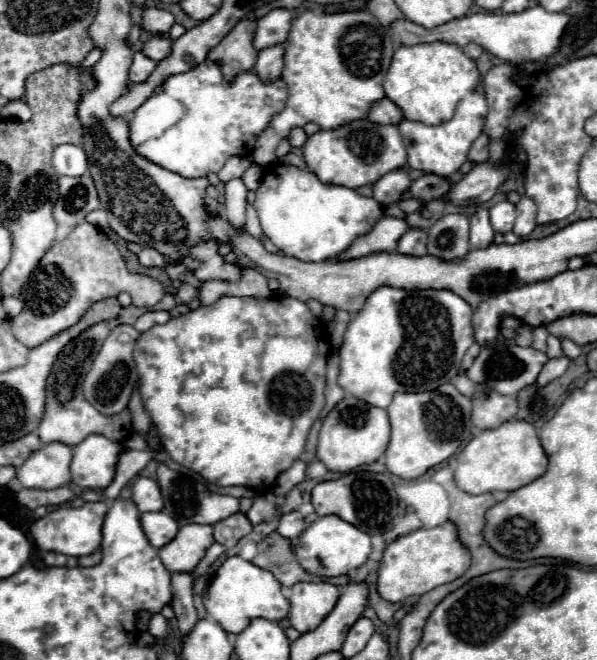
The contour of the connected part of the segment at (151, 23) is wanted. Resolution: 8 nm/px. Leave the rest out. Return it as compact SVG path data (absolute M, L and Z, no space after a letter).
M158 7L144 9L142 13L142 27L152 35L166 35L168 29L174 25L174 17Z

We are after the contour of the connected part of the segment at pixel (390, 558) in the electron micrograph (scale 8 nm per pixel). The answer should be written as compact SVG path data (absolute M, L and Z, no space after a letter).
M450 521L432 529L412 531L386 547L378 569L378 593L390 603L404 603L462 577L470 567L470 559L470 549L460 541L456 525Z

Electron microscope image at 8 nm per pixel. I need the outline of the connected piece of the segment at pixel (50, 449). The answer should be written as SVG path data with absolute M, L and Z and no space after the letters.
M48 443L28 457L16 477L26 489L56 489L70 483L70 461L70 445Z

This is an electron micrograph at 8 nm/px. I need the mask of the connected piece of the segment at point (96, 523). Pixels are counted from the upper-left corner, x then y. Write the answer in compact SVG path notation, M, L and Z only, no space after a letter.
M104 501L84 503L82 507L56 507L42 519L36 519L30 527L30 533L40 551L56 551L72 557L84 557L94 553L102 543L102 523L108 507Z

